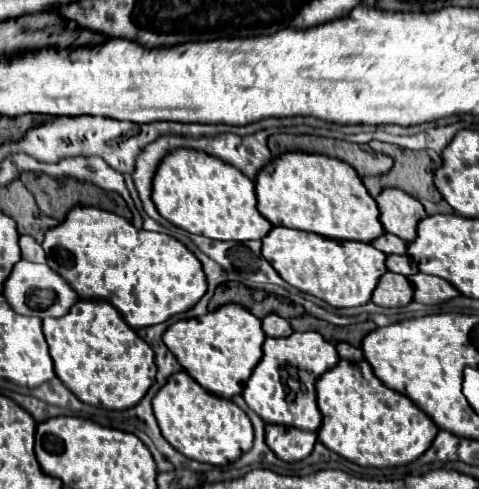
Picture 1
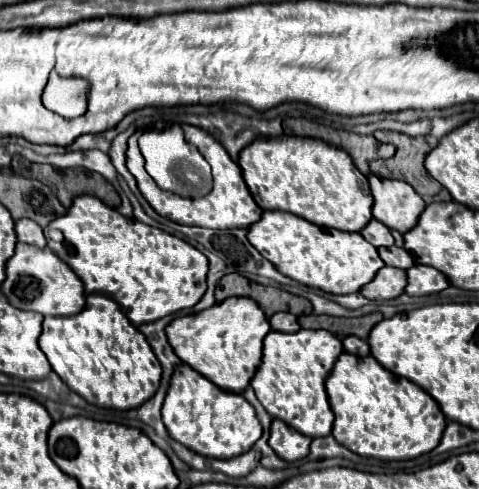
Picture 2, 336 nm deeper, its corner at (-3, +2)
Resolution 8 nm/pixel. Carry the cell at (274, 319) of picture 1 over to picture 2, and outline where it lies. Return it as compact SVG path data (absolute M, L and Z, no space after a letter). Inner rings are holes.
M277 312L269 318L269 324L273 330L277 332L295 332L299 330L299 324L297 324L297 318L289 312Z

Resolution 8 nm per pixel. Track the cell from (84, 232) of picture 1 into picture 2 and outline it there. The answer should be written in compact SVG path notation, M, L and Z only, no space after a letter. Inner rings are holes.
M77 196L73 206L67 210L65 216L55 218L45 228L45 238L49 248L71 266L71 270L83 280L85 292L105 294L113 298L131 324L141 326L147 322L155 322L167 314L175 314L183 308L195 306L207 290L207 258L191 244L183 242L177 236L171 236L159 228L147 226L137 220L127 220L117 210L105 206L95 196Z

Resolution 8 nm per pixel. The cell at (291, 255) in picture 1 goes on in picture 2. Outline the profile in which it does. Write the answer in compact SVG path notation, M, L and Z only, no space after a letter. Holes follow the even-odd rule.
M263 212L261 220L249 228L249 242L285 276L319 288L329 294L359 292L385 266L377 248L361 234L325 230L287 212Z

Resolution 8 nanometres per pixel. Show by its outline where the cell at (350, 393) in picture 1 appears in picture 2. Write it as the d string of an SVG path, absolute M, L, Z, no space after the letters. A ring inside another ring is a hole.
M343 352L339 360L335 362L329 378L325 380L325 390L329 396L329 404L335 414L335 424L333 424L333 436L335 440L349 448L351 452L365 456L365 458L377 458L377 460L411 460L421 454L431 452L445 430L447 418L441 412L439 404L423 392L417 384L411 380L397 376L393 372L387 372L373 356L355 356L349 352Z

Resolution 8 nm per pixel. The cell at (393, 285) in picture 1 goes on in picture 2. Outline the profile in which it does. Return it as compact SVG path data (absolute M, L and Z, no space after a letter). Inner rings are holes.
M383 266L377 276L361 288L361 294L369 300L391 300L405 292L407 286L407 274L401 268Z

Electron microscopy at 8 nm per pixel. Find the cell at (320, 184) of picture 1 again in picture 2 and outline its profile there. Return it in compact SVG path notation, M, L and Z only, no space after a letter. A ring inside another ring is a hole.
M277 136L277 138L257 138L251 142L239 156L239 166L243 178L263 210L281 210L291 212L299 218L305 218L317 226L337 228L343 232L361 232L373 218L373 196L369 190L367 178L355 168L351 156L345 150L329 146L323 140L299 138L299 136Z

